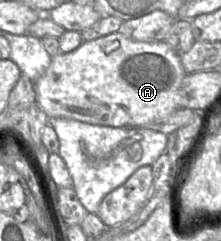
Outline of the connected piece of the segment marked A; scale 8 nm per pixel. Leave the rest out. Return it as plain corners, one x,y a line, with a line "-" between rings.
115,32
101,38
84,41
69,53
52,57
44,74
34,82
36,104
48,118
65,118
93,125
115,128
143,128
181,107
181,87
185,76
180,55
166,42
139,42

